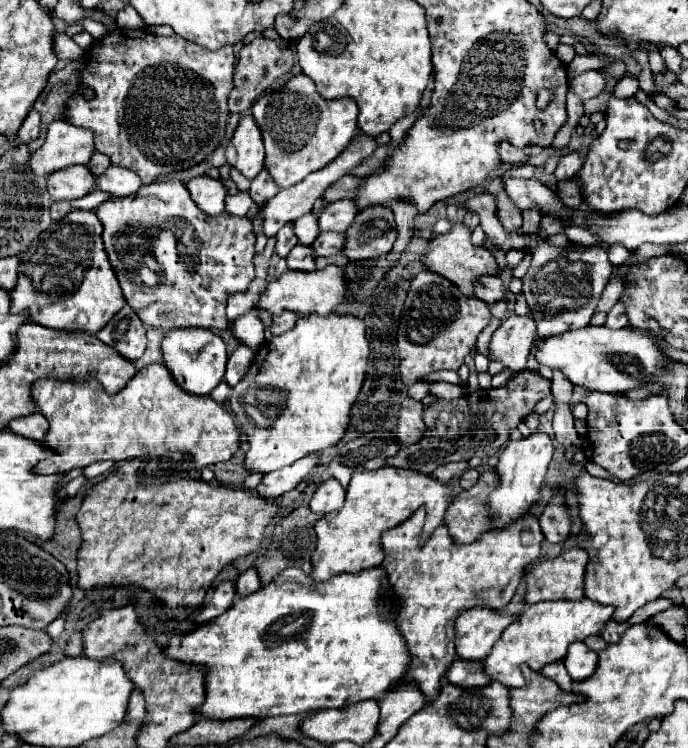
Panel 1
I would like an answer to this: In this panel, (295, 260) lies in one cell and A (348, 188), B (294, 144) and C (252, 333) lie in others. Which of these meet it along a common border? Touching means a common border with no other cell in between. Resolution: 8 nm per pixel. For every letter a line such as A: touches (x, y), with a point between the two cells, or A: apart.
A: apart
B: apart
C: apart

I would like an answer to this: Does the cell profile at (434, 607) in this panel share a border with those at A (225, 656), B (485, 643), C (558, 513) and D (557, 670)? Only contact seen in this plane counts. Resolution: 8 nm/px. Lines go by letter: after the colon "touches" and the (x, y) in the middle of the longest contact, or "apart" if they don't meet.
A: touches (399, 634)
B: touches (458, 617)
C: touches (541, 529)
D: apart

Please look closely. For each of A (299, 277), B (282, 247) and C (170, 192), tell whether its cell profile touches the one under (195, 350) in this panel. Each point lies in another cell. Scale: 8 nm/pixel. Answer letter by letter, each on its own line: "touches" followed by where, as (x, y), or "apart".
A: apart
B: apart
C: touches (195, 327)

